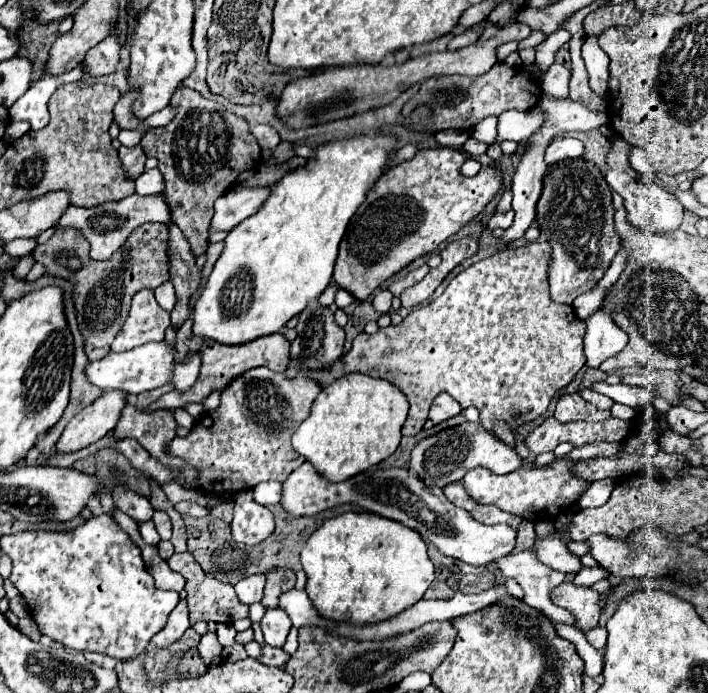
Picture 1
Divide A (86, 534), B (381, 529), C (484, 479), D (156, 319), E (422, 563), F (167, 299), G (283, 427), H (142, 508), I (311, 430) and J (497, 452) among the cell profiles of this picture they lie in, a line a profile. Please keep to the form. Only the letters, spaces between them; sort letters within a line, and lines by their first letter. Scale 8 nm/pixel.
A
B E
C
D
F
G
H
I
J

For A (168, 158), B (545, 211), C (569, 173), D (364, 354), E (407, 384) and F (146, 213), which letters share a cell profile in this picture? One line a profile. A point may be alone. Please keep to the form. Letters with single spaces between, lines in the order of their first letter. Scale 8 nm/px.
A
B C
D E
F

